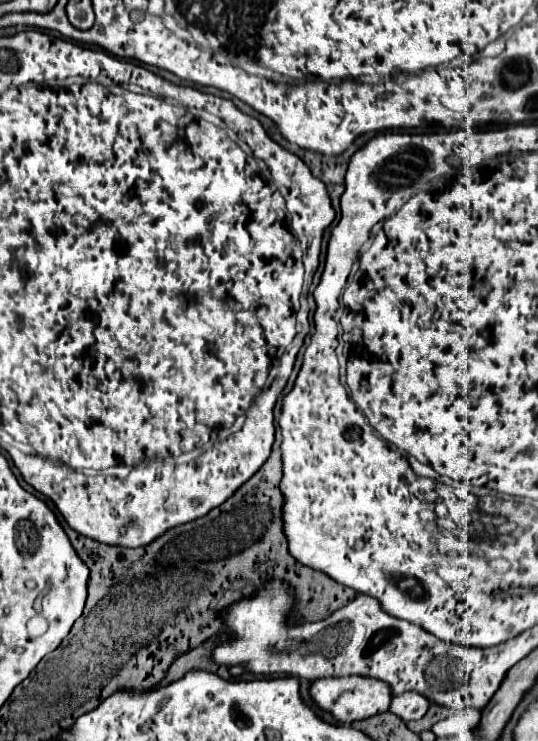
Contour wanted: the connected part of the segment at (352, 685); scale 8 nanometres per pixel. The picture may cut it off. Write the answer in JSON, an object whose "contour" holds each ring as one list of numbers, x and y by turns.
{"contour":[[350,675,350,677,338,677,338,679,318,679,310,685,310,697,316,705,330,711,338,721,342,723,354,723,360,719,368,719,372,715,378,715,382,711,388,711,392,695,384,681]]}

